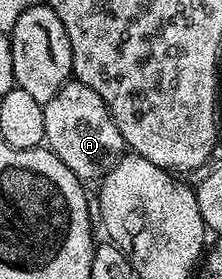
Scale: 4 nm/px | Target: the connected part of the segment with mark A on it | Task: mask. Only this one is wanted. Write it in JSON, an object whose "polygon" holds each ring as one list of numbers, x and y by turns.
{"polygon":[[75,80,65,82,64,87,49,102,44,103,44,119,46,120,44,140,47,149,52,150,54,156,58,156,58,160,62,160,62,164,66,164,66,168,70,168,70,172,74,172,74,176,78,176,81,180,103,179,105,174,110,173,119,164,126,153,122,136,102,100,102,96,98,96,98,92,94,92,94,88,86,88,86,84]]}

